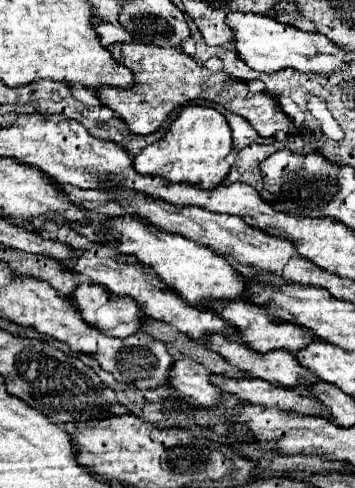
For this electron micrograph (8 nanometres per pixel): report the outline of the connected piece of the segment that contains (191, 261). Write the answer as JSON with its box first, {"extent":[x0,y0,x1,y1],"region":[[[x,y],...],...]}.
{"extent":[106,216,248,306],"region":[[[136,216],[116,218],[106,232],[110,240],[118,240],[122,254],[136,254],[142,264],[152,266],[158,276],[192,306],[206,306],[212,300],[248,300],[246,278],[240,276],[222,254],[212,252],[208,246],[182,238],[180,234],[162,232],[148,222],[138,220]]]}

